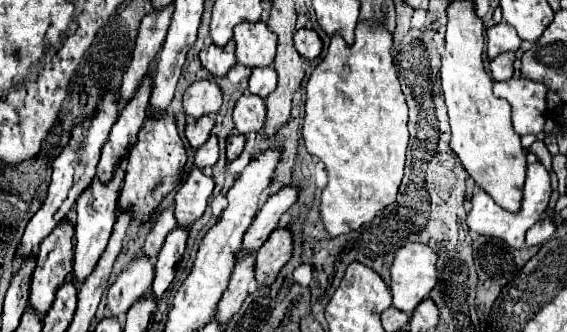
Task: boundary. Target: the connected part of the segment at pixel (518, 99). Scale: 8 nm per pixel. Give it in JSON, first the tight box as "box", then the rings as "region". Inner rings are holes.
{"box":[494,78,546,134],"region":[[[510,78],[506,82],[494,82],[494,96],[504,98],[512,106],[512,126],[522,134],[540,134],[546,120],[546,88],[542,82],[532,82],[528,78]]]}

